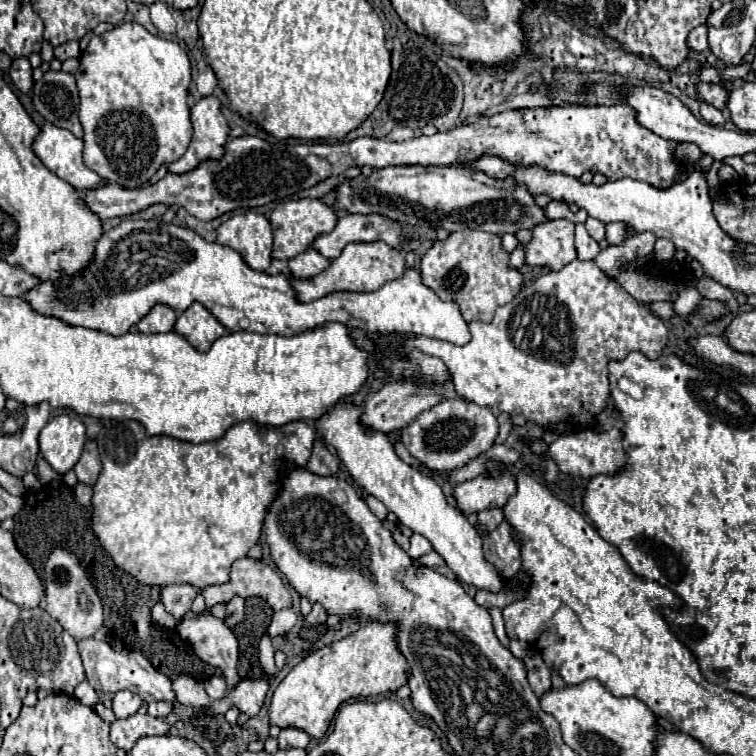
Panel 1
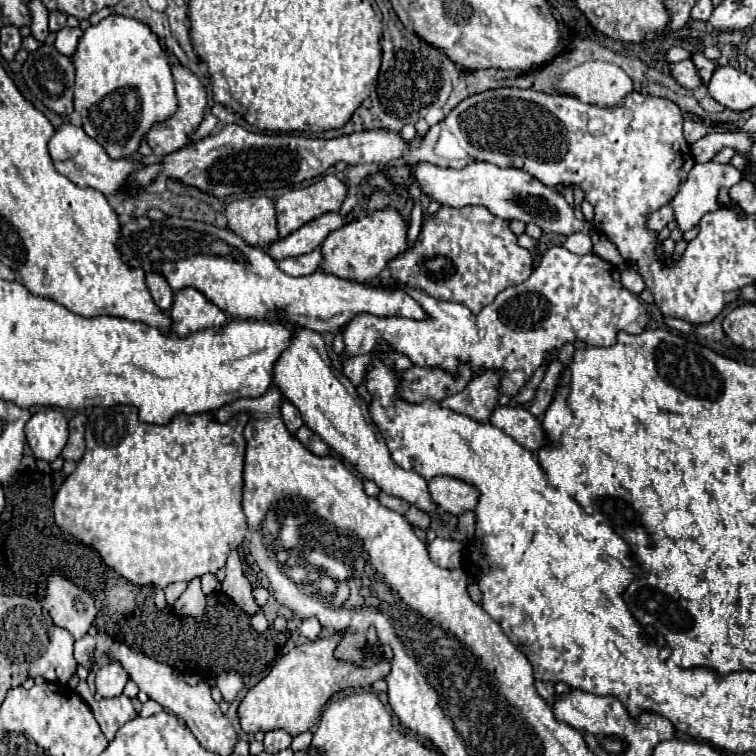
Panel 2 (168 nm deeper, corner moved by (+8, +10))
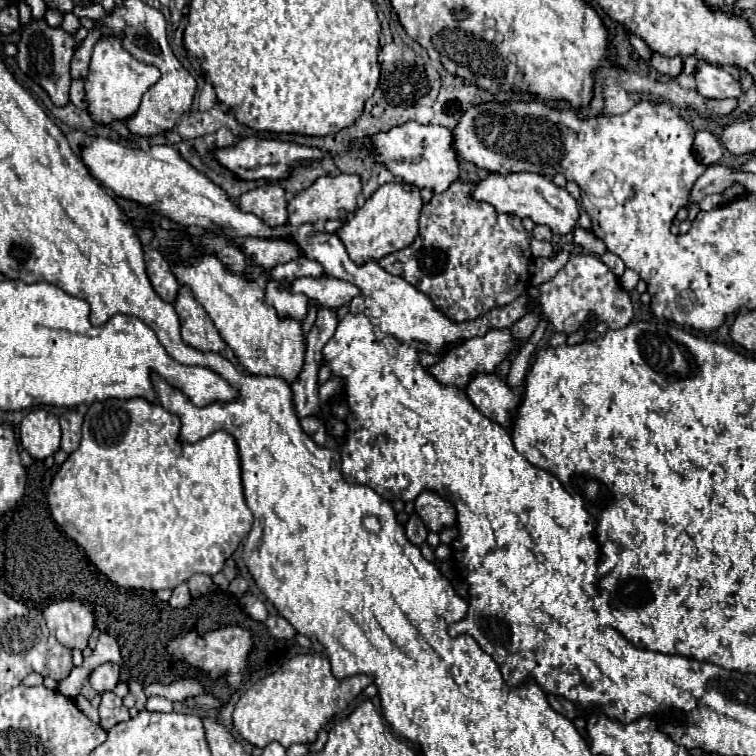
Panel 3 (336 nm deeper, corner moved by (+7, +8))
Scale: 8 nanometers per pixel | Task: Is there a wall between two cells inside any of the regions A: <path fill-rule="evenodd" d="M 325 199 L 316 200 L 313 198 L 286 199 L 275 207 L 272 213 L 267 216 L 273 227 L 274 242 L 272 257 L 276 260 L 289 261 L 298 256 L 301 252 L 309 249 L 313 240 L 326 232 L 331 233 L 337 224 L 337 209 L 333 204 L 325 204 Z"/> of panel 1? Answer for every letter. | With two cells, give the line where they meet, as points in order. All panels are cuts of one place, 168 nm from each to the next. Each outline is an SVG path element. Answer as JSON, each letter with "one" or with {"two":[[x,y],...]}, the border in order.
{"A":"one"}

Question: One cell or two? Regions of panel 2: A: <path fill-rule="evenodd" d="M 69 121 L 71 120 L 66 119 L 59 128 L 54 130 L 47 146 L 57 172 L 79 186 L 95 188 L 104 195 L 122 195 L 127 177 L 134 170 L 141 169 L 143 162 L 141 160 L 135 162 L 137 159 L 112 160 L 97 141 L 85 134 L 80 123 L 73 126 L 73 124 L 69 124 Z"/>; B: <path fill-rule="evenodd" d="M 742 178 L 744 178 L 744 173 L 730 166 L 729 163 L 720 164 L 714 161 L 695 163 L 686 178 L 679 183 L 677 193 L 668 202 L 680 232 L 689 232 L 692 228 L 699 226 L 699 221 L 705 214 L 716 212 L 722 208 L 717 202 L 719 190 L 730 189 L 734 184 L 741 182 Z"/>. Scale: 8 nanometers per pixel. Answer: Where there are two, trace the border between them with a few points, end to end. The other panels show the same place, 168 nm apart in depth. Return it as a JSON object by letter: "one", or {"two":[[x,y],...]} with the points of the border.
{"A":"one","B":"one"}

